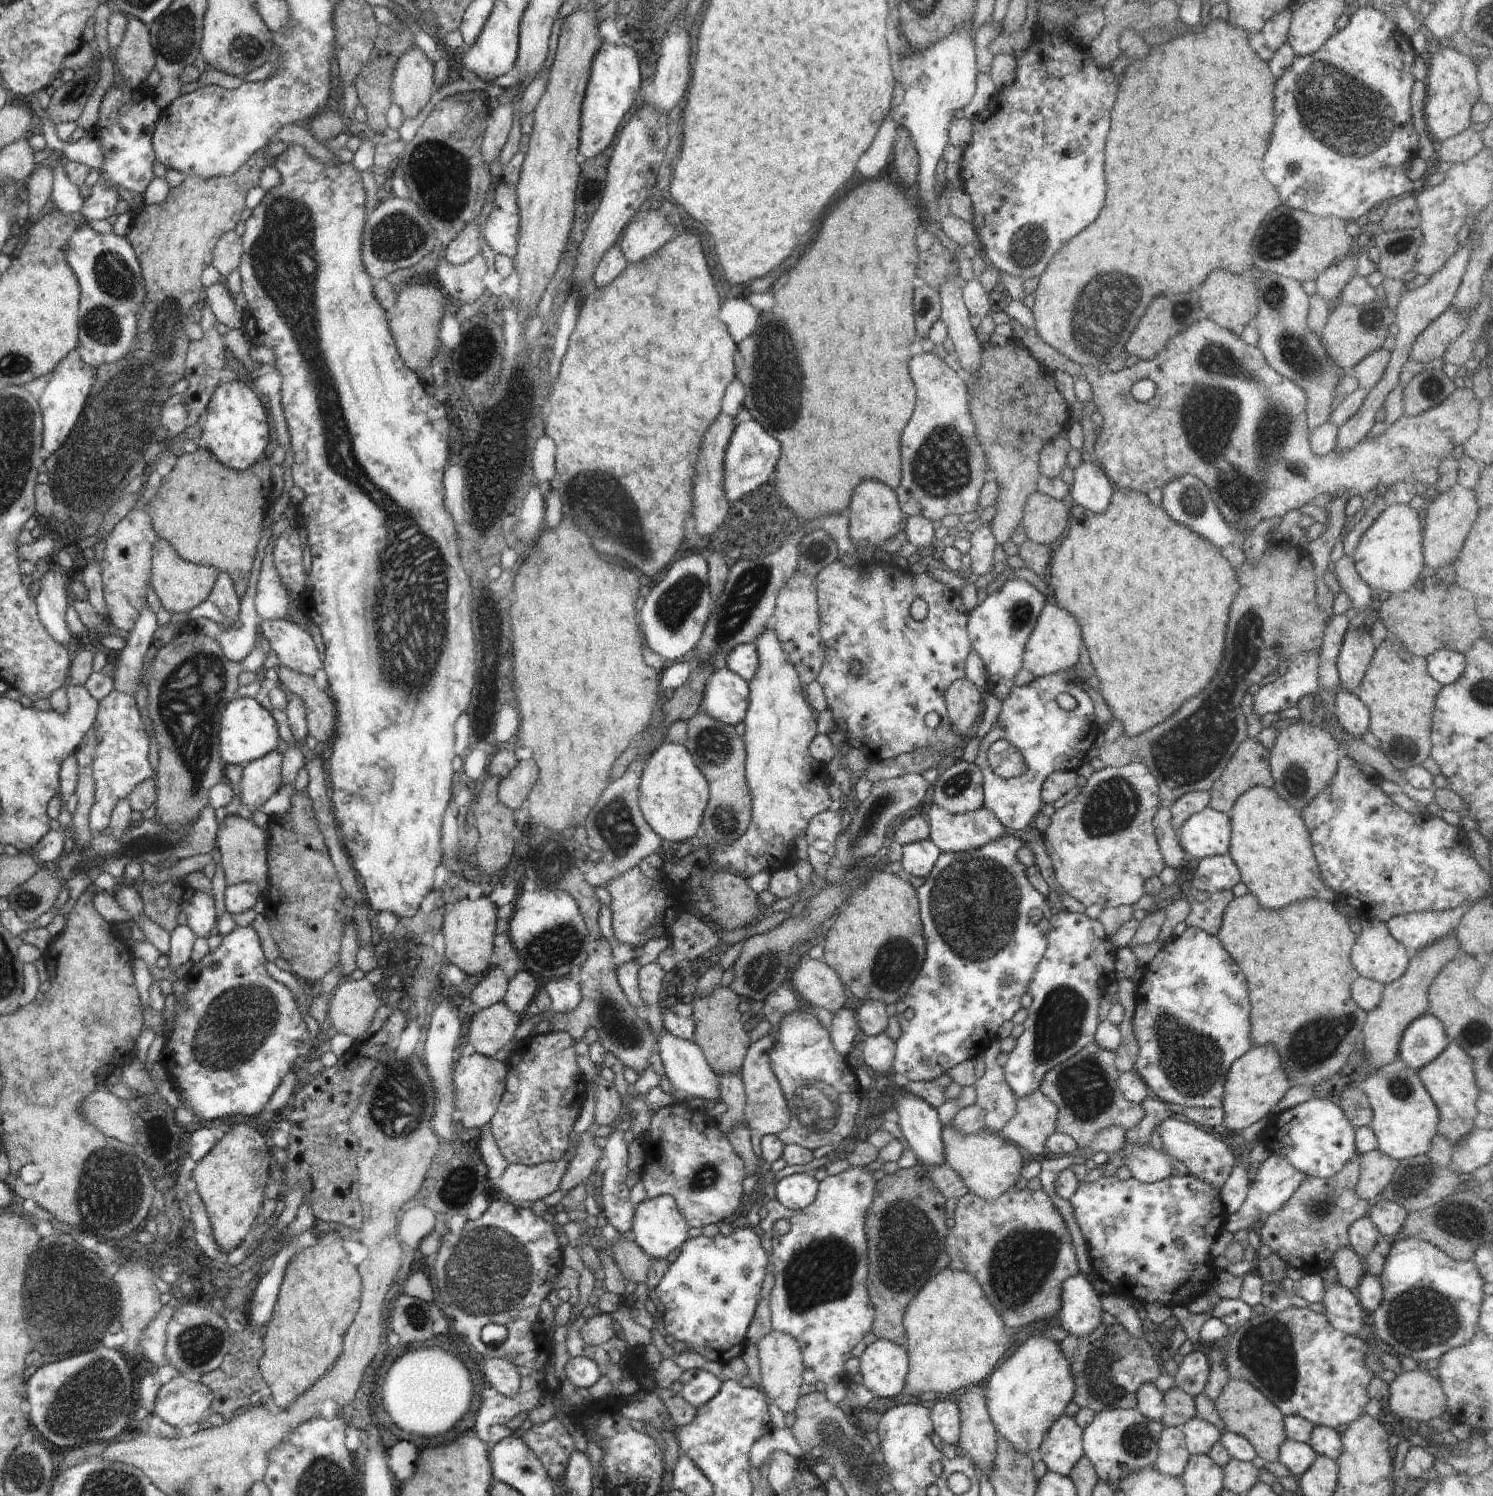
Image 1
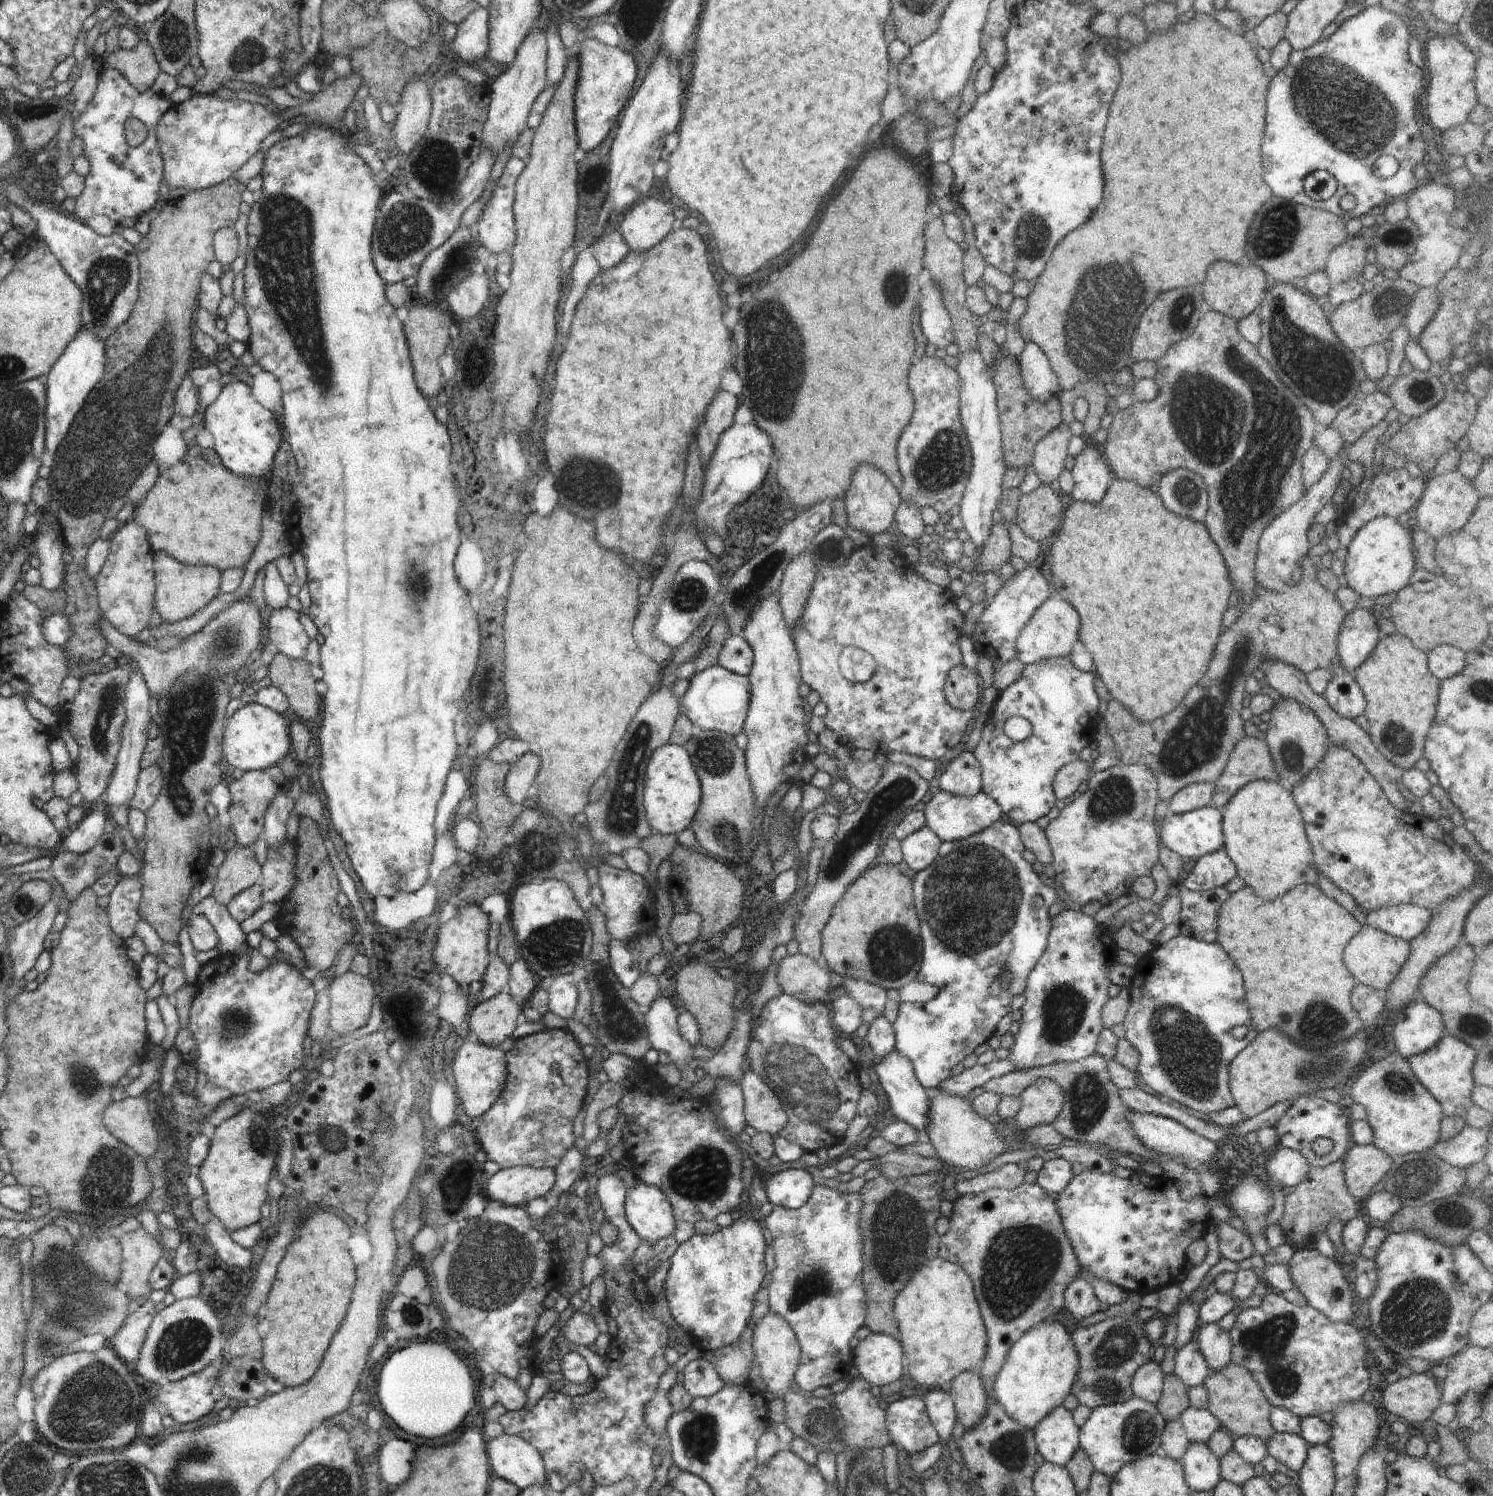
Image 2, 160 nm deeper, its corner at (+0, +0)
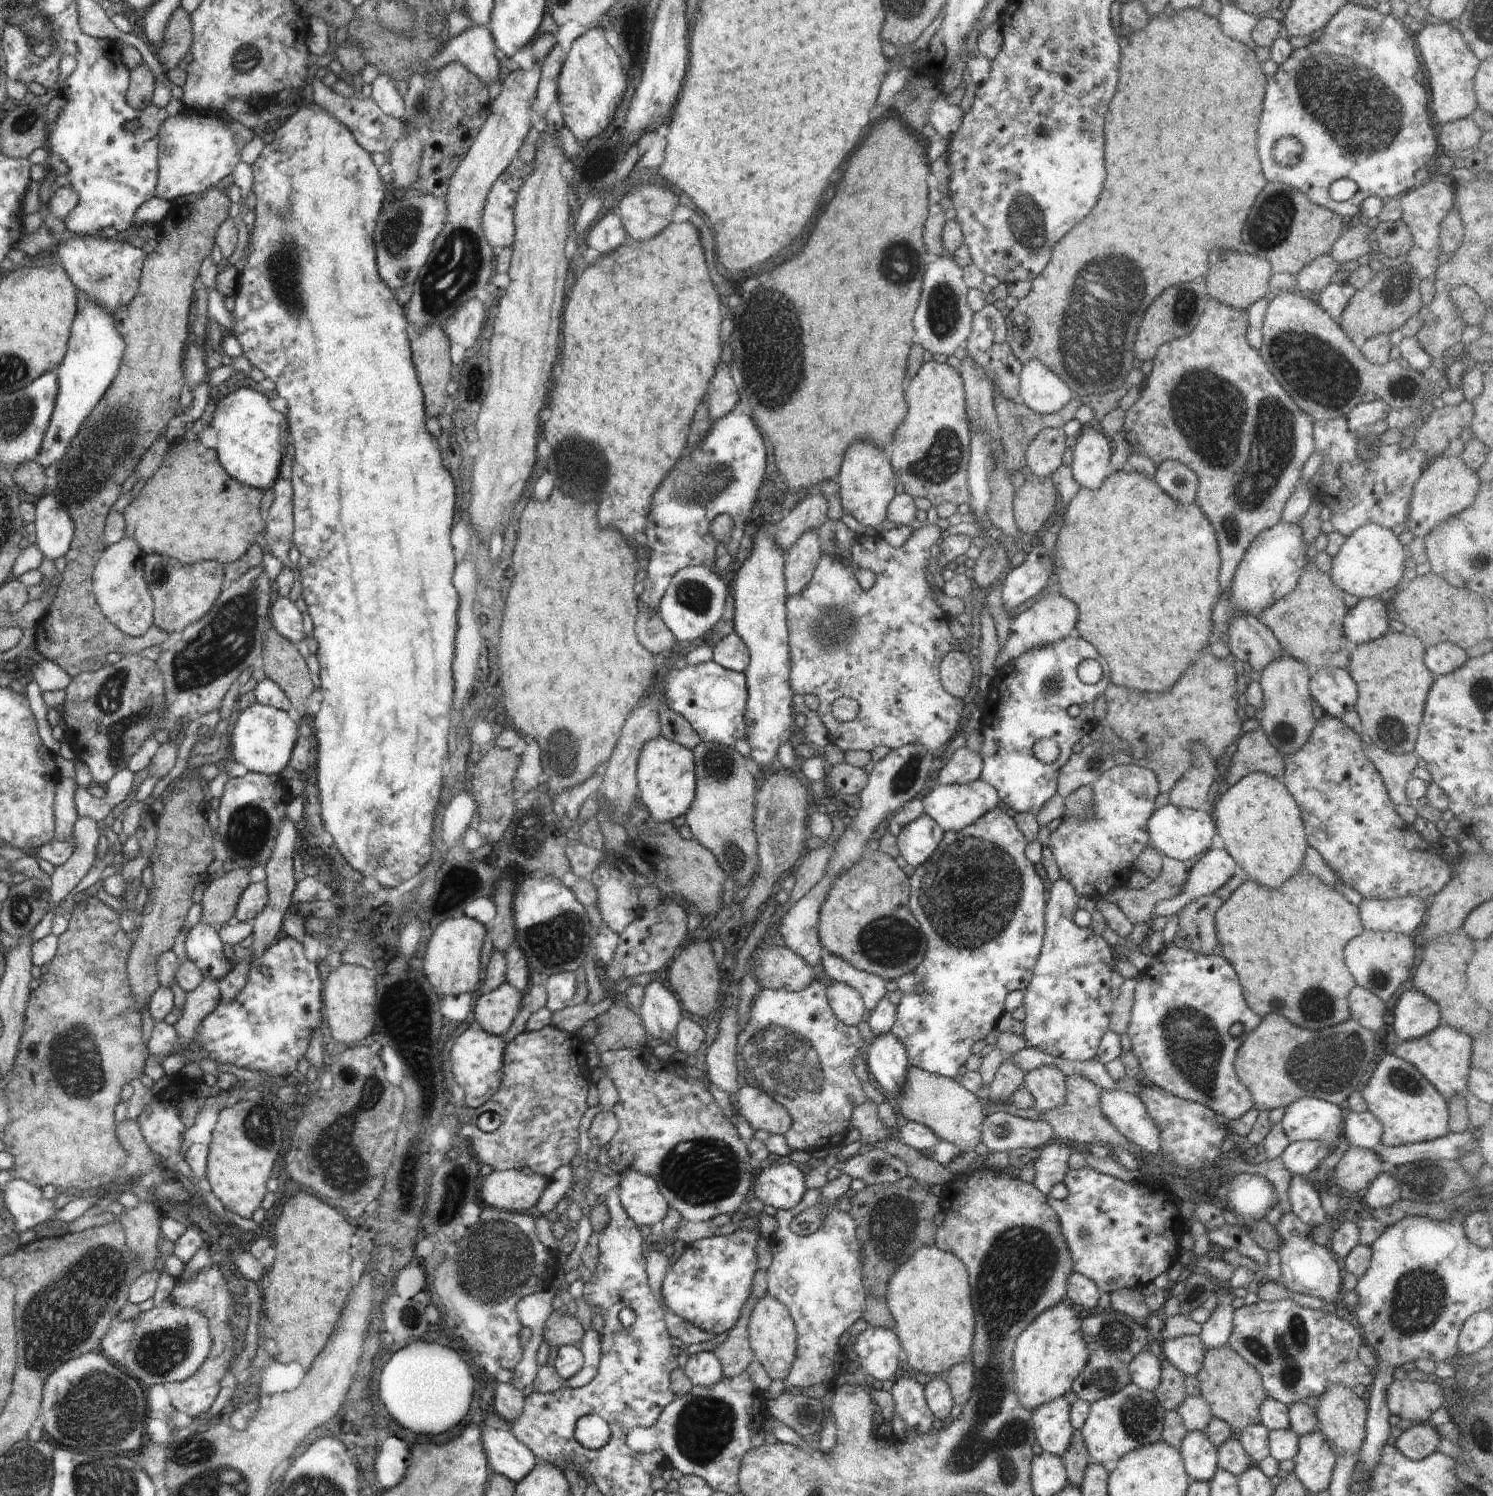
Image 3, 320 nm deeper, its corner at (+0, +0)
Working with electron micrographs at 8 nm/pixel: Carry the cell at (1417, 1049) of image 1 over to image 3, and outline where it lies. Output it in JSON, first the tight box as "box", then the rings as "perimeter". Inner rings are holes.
{"box":[1392,990,1441,1042],"perimeter":[[[1416,990],[1404,992],[1394,1008],[1392,1030],[1394,1038],[1408,1042],[1432,1033],[1441,1025],[1439,1007],[1434,1000]]]}

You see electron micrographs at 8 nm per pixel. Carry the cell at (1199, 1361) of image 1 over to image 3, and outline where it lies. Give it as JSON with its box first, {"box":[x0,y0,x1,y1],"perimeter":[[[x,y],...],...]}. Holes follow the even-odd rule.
{"box":[1161,1336,1205,1377],"perimeter":[[[1199,1336],[1161,1339],[1166,1360],[1185,1377],[1196,1376],[1204,1364],[1205,1346]]]}

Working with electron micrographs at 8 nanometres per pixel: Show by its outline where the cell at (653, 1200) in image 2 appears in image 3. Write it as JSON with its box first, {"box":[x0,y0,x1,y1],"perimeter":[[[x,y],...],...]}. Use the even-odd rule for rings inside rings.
{"box":[618,1170,668,1226],"perimeter":[[[621,1170],[618,1195],[622,1208],[636,1226],[654,1226],[663,1222],[668,1204],[660,1194],[657,1182],[636,1170]]]}

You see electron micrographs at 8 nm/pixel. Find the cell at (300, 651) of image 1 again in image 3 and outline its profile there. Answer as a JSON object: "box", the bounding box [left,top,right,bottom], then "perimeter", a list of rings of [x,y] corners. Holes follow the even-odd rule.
{"box":[268,596,305,644],"perimeter":[[[280,596],[270,607],[268,623],[284,638],[294,644],[305,638],[302,630],[304,618],[300,609],[288,599]]]}

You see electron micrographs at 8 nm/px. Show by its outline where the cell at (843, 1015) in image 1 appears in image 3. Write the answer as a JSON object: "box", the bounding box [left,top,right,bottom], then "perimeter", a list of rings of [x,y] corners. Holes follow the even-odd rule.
{"box":[825,980,866,1027],"perimeter":[[[825,980],[826,999],[832,1013],[846,1026],[857,1027],[866,1009],[860,994],[840,982]]]}

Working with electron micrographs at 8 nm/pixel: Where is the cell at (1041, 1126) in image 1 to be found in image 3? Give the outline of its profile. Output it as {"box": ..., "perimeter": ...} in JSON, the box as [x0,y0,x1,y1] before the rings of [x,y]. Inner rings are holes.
{"box":[1024,1066,1066,1112],"perimeter":[[[1042,1066],[1024,1076],[1024,1088],[1032,1094],[1038,1112],[1055,1110],[1066,1103],[1066,1076],[1056,1066]]]}

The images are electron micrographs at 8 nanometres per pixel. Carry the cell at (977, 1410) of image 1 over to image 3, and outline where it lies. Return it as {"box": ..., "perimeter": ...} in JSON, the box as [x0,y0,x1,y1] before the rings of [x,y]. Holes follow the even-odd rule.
{"box":[940,1359,974,1408],"perimeter":[[[968,1359],[964,1360],[962,1364],[954,1364],[940,1376],[941,1380],[950,1388],[953,1402],[960,1404],[961,1408],[964,1408],[964,1404],[970,1398],[974,1384],[974,1372],[971,1360]]]}

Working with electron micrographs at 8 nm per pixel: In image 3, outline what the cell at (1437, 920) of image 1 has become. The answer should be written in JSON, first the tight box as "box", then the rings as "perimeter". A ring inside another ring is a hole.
{"box":[1358,896,1428,935],"perimeter":[[[1416,896],[1390,900],[1362,900],[1358,907],[1365,931],[1410,935],[1420,924],[1428,902]]]}

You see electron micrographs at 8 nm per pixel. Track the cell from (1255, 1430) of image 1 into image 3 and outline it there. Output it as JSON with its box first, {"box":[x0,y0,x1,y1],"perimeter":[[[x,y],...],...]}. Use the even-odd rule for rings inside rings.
{"box":[1195,1345,1267,1435],"perimeter":[[[1229,1345],[1218,1350],[1205,1350],[1204,1364],[1195,1378],[1200,1384],[1202,1396],[1210,1406],[1213,1417],[1224,1420],[1235,1435],[1244,1432],[1250,1424],[1262,1424],[1261,1406],[1267,1395],[1260,1374]]]}

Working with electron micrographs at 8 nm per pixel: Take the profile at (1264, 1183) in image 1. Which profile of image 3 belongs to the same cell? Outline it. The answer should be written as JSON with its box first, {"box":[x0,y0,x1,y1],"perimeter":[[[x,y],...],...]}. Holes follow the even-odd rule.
{"box":[1280,1142,1330,1177],"perimeter":[[[1292,1142],[1280,1156],[1282,1166],[1290,1172],[1290,1176],[1308,1177],[1322,1158],[1330,1152],[1328,1142]]]}

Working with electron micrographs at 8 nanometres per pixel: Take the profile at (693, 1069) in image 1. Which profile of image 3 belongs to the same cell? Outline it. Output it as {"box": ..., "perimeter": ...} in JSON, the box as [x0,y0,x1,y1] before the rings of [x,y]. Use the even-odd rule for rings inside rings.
{"box":[638,981,683,1042],"perimeter":[[[651,981],[645,988],[646,992],[644,998],[642,998],[642,1005],[638,1009],[642,1024],[644,1024],[644,1028],[649,1035],[655,1039],[668,1042],[676,1036],[678,1022],[683,1019],[682,1008],[678,1005],[677,996],[658,982]]]}

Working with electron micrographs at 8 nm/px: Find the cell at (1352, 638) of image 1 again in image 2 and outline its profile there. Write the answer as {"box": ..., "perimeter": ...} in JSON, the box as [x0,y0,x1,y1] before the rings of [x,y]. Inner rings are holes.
{"box":[1338,609,1382,674],"perimeter":[[[1355,609],[1349,612],[1340,626],[1338,634],[1338,656],[1340,670],[1352,674],[1376,648],[1382,634],[1379,632],[1377,612]]]}

